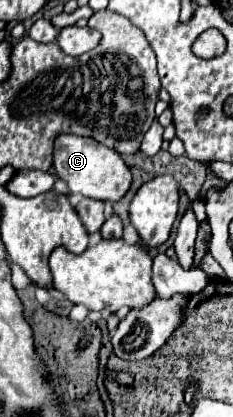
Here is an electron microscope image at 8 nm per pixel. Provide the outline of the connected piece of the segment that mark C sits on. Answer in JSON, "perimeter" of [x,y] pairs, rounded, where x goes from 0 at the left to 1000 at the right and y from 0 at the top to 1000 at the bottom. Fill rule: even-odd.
{"perimeter":[[[249,324],[232,338],[232,405],[240,420],[292,439],[300,463],[352,463],[386,477],[429,482],[506,482],[532,472],[567,439],[558,405],[506,367],[472,353],[438,353],[412,333],[326,329],[326,324]]]}

